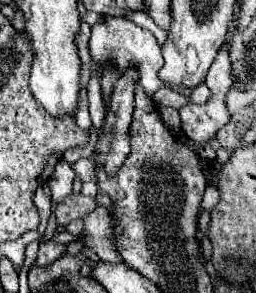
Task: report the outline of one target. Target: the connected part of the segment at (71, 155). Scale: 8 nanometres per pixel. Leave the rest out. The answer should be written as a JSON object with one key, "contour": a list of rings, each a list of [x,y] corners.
{"contour":[[[92,127],[92,131],[89,133],[90,140],[86,147],[84,148],[71,148],[68,149],[64,154],[62,155],[62,159],[66,159],[70,164],[74,164],[76,161],[78,161],[81,158],[85,158],[93,154],[95,150],[95,145],[98,139],[98,133],[97,130]]]}

